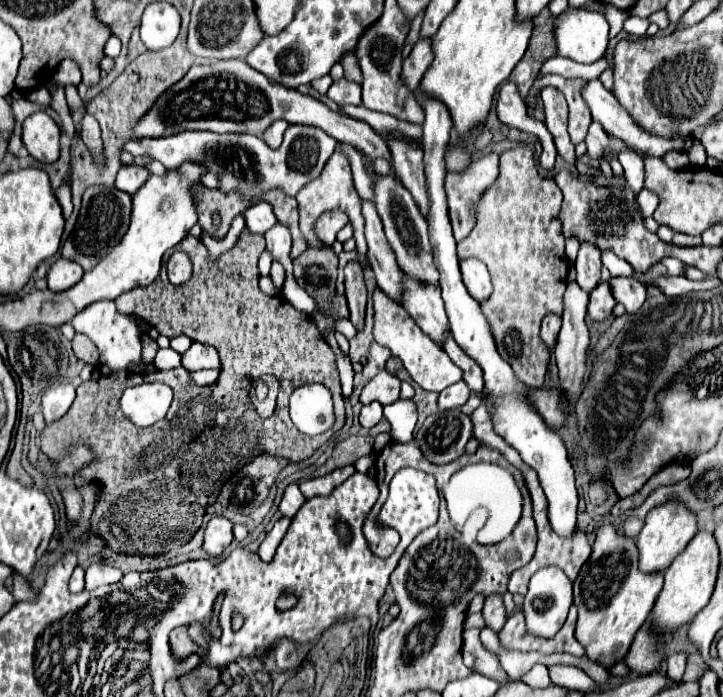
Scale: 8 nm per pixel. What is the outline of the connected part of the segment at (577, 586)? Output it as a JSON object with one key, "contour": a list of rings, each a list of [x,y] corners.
{"contour":[[[602,524],[590,558],[574,580],[574,604],[578,608],[576,638],[584,646],[586,656],[600,664],[618,662],[626,656],[634,634],[646,622],[664,582],[664,572],[644,574],[638,568],[636,540],[620,534],[614,524]]]}

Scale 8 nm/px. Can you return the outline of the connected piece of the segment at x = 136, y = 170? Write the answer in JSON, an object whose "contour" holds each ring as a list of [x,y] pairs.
{"contour":[[[132,164],[132,166],[122,166],[120,172],[118,172],[118,176],[116,176],[114,186],[116,186],[118,190],[122,190],[122,192],[134,194],[134,192],[146,182],[148,176],[150,176],[150,174],[148,174],[146,168],[142,168],[142,166],[136,166],[136,164]]]}

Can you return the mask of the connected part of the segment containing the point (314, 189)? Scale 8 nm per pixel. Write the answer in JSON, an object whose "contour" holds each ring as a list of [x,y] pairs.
{"contour":[[[340,148],[334,150],[334,154],[332,154],[330,160],[326,162],[322,174],[298,192],[296,200],[298,200],[298,204],[300,204],[300,230],[302,230],[304,236],[308,238],[310,246],[322,246],[316,238],[310,238],[310,236],[312,236],[312,226],[314,226],[314,222],[318,220],[318,216],[320,216],[324,210],[334,210],[334,208],[338,208],[338,210],[342,210],[342,212],[346,212],[346,214],[350,216],[350,224],[354,226],[354,240],[356,240],[356,246],[358,246],[356,252],[358,252],[362,258],[366,258],[364,218],[362,218],[362,212],[360,212],[360,208],[362,208],[362,198],[360,198],[358,192],[354,190],[350,160],[348,160],[348,156],[346,156]]]}

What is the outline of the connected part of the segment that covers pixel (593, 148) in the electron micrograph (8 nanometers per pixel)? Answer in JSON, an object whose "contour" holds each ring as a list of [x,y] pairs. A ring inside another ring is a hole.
{"contour":[[[592,120],[590,128],[588,128],[588,136],[586,136],[586,144],[588,144],[588,156],[590,158],[600,158],[602,154],[606,154],[608,158],[612,154],[618,154],[622,150],[630,150],[626,144],[622,144],[618,138],[608,136],[602,128],[602,124],[598,124],[596,120]]]}

